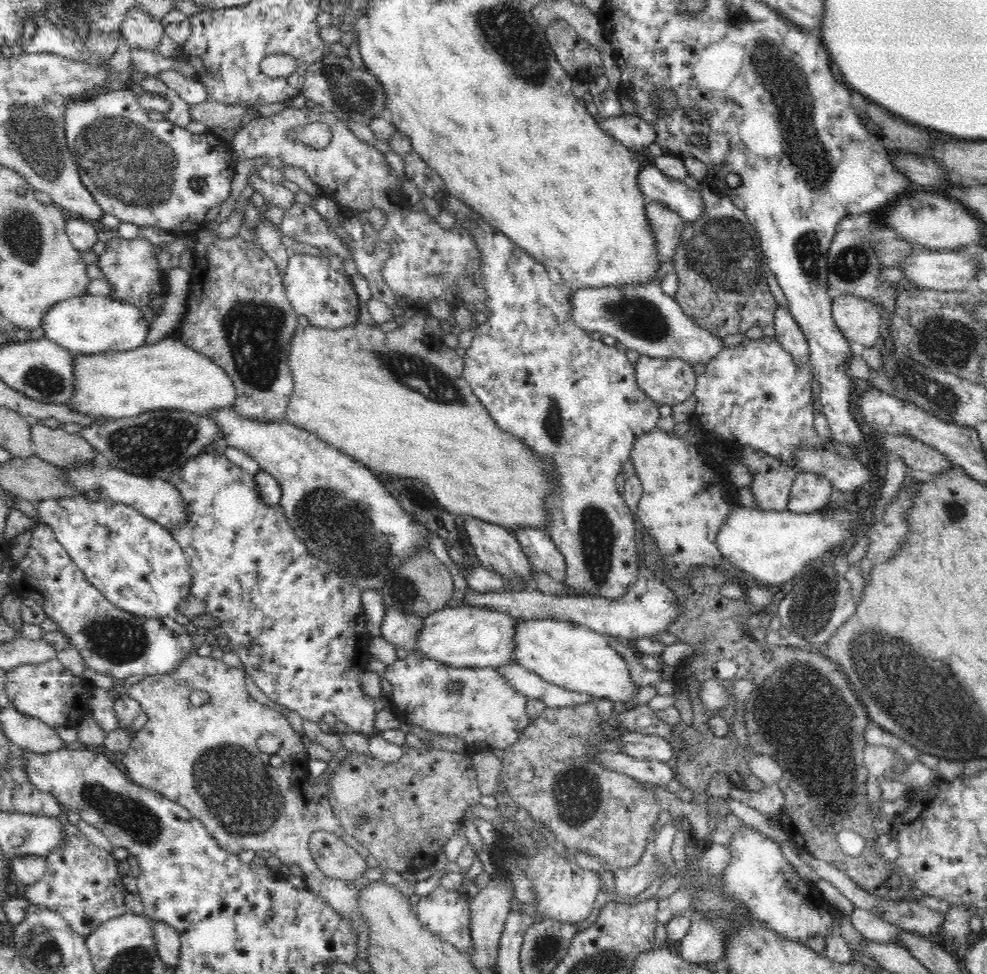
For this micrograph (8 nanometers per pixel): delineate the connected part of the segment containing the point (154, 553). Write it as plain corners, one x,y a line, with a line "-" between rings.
85,495
68,498
42,499
35,502
41,522
51,526
60,545
69,553
76,567
99,592
118,609
136,617
164,618
178,613
178,604
190,597
192,571
180,545
174,541
168,529
150,520
140,511
127,504
108,500
92,501

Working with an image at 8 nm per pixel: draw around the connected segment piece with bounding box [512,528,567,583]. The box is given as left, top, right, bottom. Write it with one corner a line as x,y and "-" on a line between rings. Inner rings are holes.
518,528
512,532
535,572
542,572
562,583
566,576
566,558
542,528

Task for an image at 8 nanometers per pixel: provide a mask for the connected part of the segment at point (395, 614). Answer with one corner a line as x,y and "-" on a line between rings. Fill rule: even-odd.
386,608
382,619
381,637
397,648
408,652
417,650
417,636
422,628
423,618
397,608

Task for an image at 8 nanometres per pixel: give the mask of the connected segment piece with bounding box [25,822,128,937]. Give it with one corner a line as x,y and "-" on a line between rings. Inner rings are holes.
66,822
61,828
63,843
45,856
46,874
38,882
28,885
25,898
60,913
74,932
86,937
107,920
127,913
124,898
128,892
113,854
94,845
74,824

